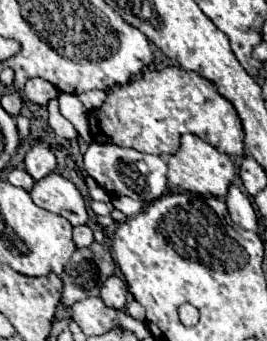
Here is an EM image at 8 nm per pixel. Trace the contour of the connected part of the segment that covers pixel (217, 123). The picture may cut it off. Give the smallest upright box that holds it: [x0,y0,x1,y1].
[88,66,244,156]

